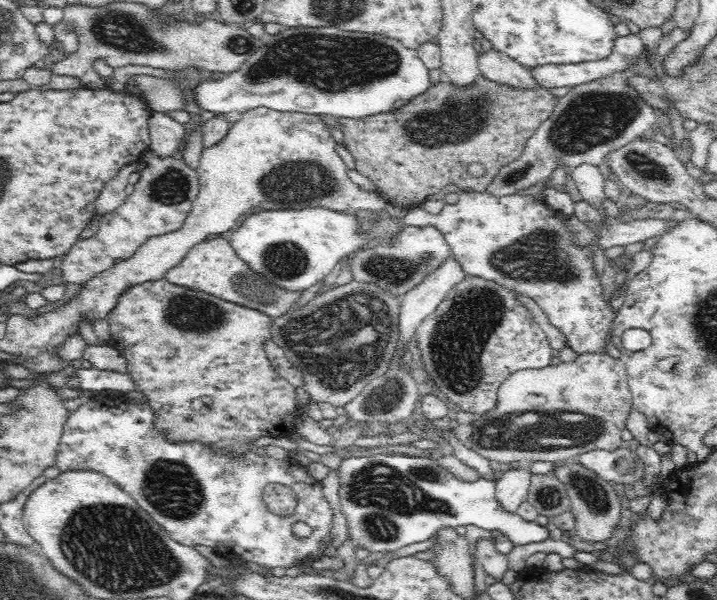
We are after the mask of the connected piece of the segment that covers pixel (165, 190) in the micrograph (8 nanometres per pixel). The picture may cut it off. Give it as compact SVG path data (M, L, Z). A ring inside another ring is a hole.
M144 148L138 154L136 163L140 163L140 182L132 186L134 190L130 192L130 198L126 198L114 212L98 214L98 232L93 234L92 231L76 240L70 248L66 248L66 254L60 255L60 272L66 282L82 284L92 274L98 274L118 260L132 256L134 250L150 236L166 235L182 229L188 208L198 192L196 170L178 156L158 156L151 148Z

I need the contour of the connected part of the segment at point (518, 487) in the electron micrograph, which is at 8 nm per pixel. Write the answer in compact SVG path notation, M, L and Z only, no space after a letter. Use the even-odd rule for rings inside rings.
M520 465L495 476L495 498L497 504L507 511L516 511L527 500L531 470Z

